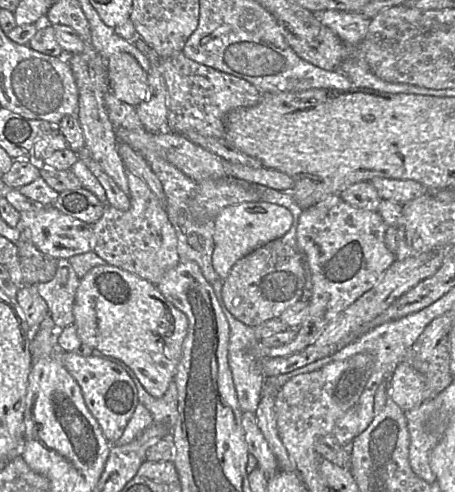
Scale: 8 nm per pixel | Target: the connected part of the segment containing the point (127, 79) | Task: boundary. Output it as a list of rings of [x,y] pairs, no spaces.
[[[115,53],[107,59],[109,90],[117,99],[137,107],[148,97],[148,76],[131,54]]]

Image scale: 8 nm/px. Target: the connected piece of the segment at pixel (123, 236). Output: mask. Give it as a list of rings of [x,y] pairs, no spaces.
[[[126,169],[129,184],[130,208],[121,211],[106,205],[103,216],[92,225],[95,252],[108,265],[116,266],[157,285],[164,274],[179,262],[177,236],[163,204],[149,186]]]

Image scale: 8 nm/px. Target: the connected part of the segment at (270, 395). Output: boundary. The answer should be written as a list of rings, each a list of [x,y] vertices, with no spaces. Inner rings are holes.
[[[264,380],[260,401],[254,413],[257,425],[268,442],[271,451],[275,455],[280,470],[297,473],[296,467],[291,461],[278,433],[274,413],[274,400],[275,393],[271,391],[270,385],[265,385]]]

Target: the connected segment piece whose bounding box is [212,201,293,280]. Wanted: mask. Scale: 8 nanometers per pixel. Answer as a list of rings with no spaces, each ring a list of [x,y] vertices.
[[[258,201],[244,202],[225,207],[214,220],[213,268],[225,280],[234,264],[256,248],[281,239],[291,228],[293,216],[283,206]]]

